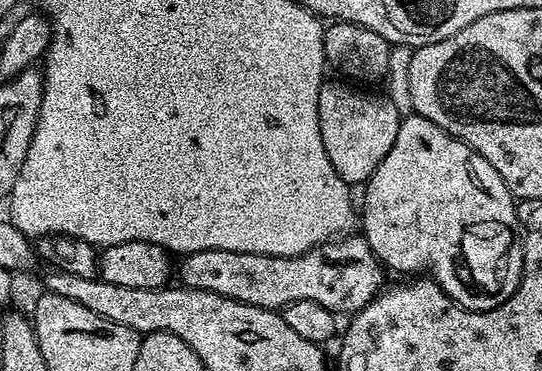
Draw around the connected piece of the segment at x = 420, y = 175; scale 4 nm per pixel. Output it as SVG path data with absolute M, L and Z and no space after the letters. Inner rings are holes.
M415 113L405 114L401 118L398 137L394 141L390 153L386 153L386 157L382 157L378 169L374 169L374 173L369 177L363 191L364 231L362 230L362 237L370 245L372 254L385 268L391 269L393 267L396 271L416 271L412 273L423 273L425 276L435 279L438 286L458 306L465 307L467 311L489 311L497 307L499 303L505 303L508 300L510 291L509 288L504 288L508 283L508 279L506 276L500 275L500 271L496 266L507 257L512 242L515 239L517 242L518 232L521 230L520 219L516 216L518 203L510 193L506 181L502 181L502 177L498 177L498 169L494 169L494 165L490 165L490 161L486 161L481 157L473 147L468 147L460 139L455 139L453 135L446 133L438 125L434 125L434 121L430 121L426 117Z

